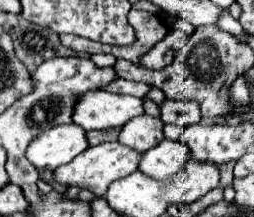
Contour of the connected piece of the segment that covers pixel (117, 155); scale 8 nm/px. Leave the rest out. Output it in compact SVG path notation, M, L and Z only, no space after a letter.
M101 143L101 145L95 145L95 147L87 147L73 161L57 167L53 171L53 183L61 183L61 185L67 185L67 187L75 185L75 187L81 187L81 189L89 189L97 197L103 197L113 181L123 179L123 177L131 175L133 171L137 171L139 159L141 159L141 153L129 149L121 143Z

